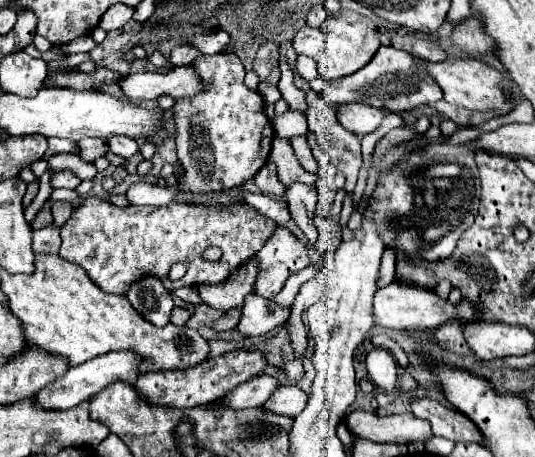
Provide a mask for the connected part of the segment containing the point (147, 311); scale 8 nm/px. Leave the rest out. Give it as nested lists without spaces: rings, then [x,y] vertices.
[[[146,276],[138,280],[126,294],[134,310],[154,326],[162,328],[170,322],[170,314],[174,308],[170,292],[162,286],[160,280],[154,280],[152,276]]]

